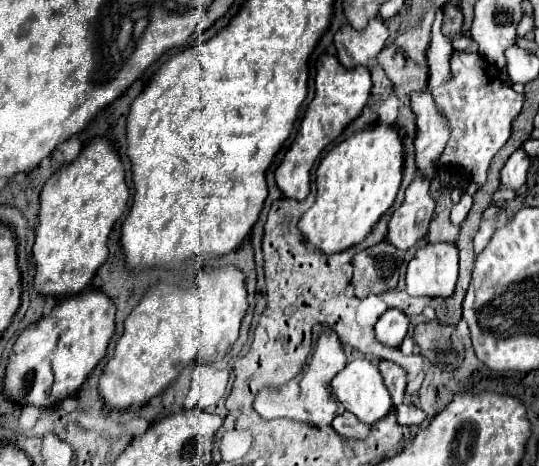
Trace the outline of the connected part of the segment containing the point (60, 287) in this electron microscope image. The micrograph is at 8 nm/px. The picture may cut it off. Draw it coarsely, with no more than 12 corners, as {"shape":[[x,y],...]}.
{"shape":[[92,139],[40,193],[40,295],[76,295],[108,257],[128,187]]}

